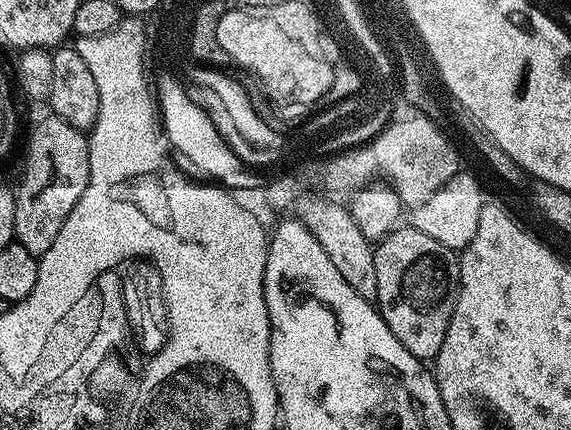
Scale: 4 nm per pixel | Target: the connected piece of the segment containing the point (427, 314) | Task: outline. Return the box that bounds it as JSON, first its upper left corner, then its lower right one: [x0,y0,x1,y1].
[374,227,459,362]

